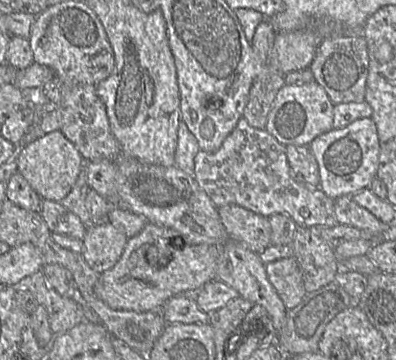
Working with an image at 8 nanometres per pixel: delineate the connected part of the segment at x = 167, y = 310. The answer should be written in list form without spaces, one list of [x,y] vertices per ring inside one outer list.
[[[176,295],[161,308],[166,324],[202,324],[209,323],[209,314],[199,309],[193,298]]]

